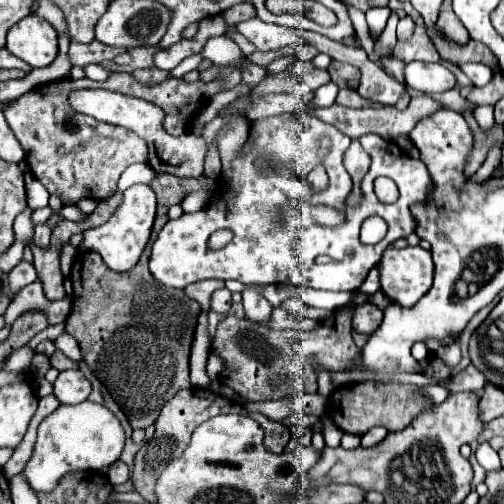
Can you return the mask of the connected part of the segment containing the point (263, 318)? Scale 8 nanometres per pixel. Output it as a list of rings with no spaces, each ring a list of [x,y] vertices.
[[[252,285],[248,291],[244,291],[242,295],[242,305],[244,305],[244,313],[246,319],[254,321],[254,323],[268,323],[270,313],[272,313],[272,305],[260,295],[258,285]]]

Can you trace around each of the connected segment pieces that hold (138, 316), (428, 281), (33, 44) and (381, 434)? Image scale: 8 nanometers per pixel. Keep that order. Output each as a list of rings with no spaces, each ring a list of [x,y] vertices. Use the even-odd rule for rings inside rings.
[[[156,173],[150,187],[158,197],[158,211],[150,241],[138,265],[126,273],[114,273],[106,267],[98,253],[80,251],[70,271],[70,281],[74,285],[74,307],[66,319],[66,331],[76,337],[84,361],[90,369],[100,369],[96,377],[118,401],[132,427],[152,425],[150,421],[158,417],[162,405],[166,405],[166,401],[170,401],[180,389],[190,387],[188,357],[200,305],[186,297],[184,289],[166,287],[154,281],[152,273],[148,271],[148,257],[154,237],[158,237],[158,231],[168,221],[168,209],[178,205],[190,191],[206,187],[212,193],[216,189],[216,181],[208,177],[180,179],[168,173]]]
[[[418,247],[386,249],[380,261],[380,289],[402,307],[412,307],[432,287],[434,263],[430,251]]]
[[[28,15],[8,31],[6,49],[32,67],[46,67],[58,55],[58,35],[46,19]]]
[[[374,427],[374,429],[370,429],[370,433],[364,433],[364,435],[362,435],[362,447],[374,447],[374,445],[378,445],[386,435],[388,435],[386,429]]]

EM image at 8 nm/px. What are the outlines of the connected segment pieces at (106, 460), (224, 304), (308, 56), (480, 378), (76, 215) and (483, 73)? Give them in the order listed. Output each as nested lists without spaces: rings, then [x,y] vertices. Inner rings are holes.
[[[82,401],[78,405],[60,405],[52,415],[48,415],[38,427],[38,441],[32,459],[26,463],[24,475],[28,477],[34,491],[52,491],[62,475],[70,471],[102,469],[120,459],[124,449],[126,433],[120,421],[104,405]]]
[[[214,291],[212,293],[212,311],[216,313],[228,313],[228,307],[232,305],[228,291]]]
[[[300,43],[298,47],[296,47],[296,53],[294,53],[300,61],[312,61],[316,55],[318,55],[318,49],[316,47],[312,47],[312,45],[308,45],[308,43]]]
[[[468,365],[466,369],[462,369],[460,373],[452,375],[452,381],[448,383],[448,393],[458,393],[458,391],[480,391],[486,385],[486,377],[474,367]]]
[[[75,205],[63,206],[59,213],[63,219],[74,222],[83,221],[88,217],[84,215]]]
[[[460,63],[458,67],[474,83],[474,87],[484,87],[492,79],[492,71],[482,63]]]

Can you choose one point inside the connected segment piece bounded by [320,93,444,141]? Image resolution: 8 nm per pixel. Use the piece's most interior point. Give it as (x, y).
(389, 122)

